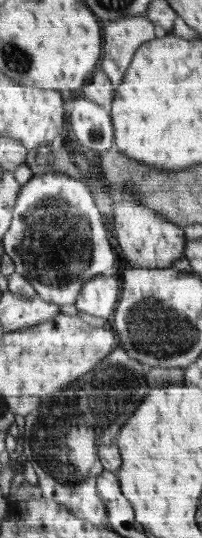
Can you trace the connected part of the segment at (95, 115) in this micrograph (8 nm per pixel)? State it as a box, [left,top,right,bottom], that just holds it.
[69,92,116,154]

